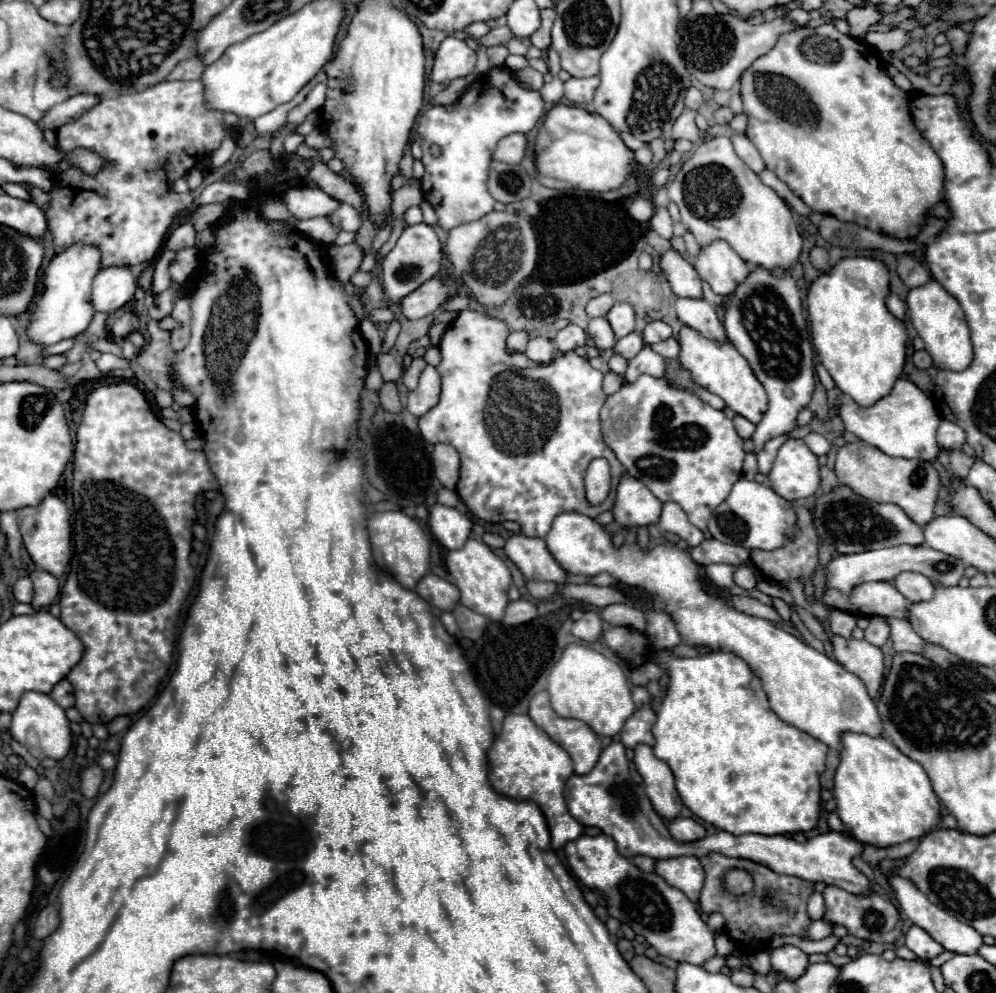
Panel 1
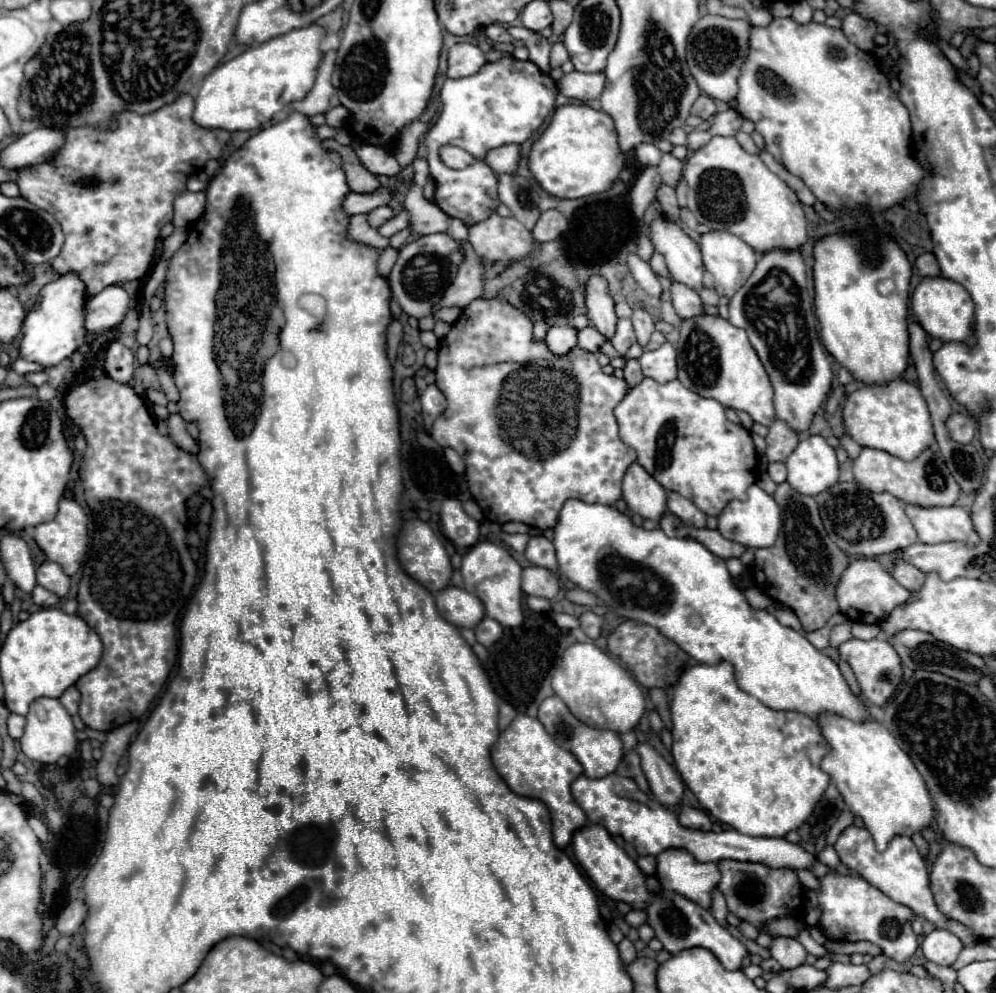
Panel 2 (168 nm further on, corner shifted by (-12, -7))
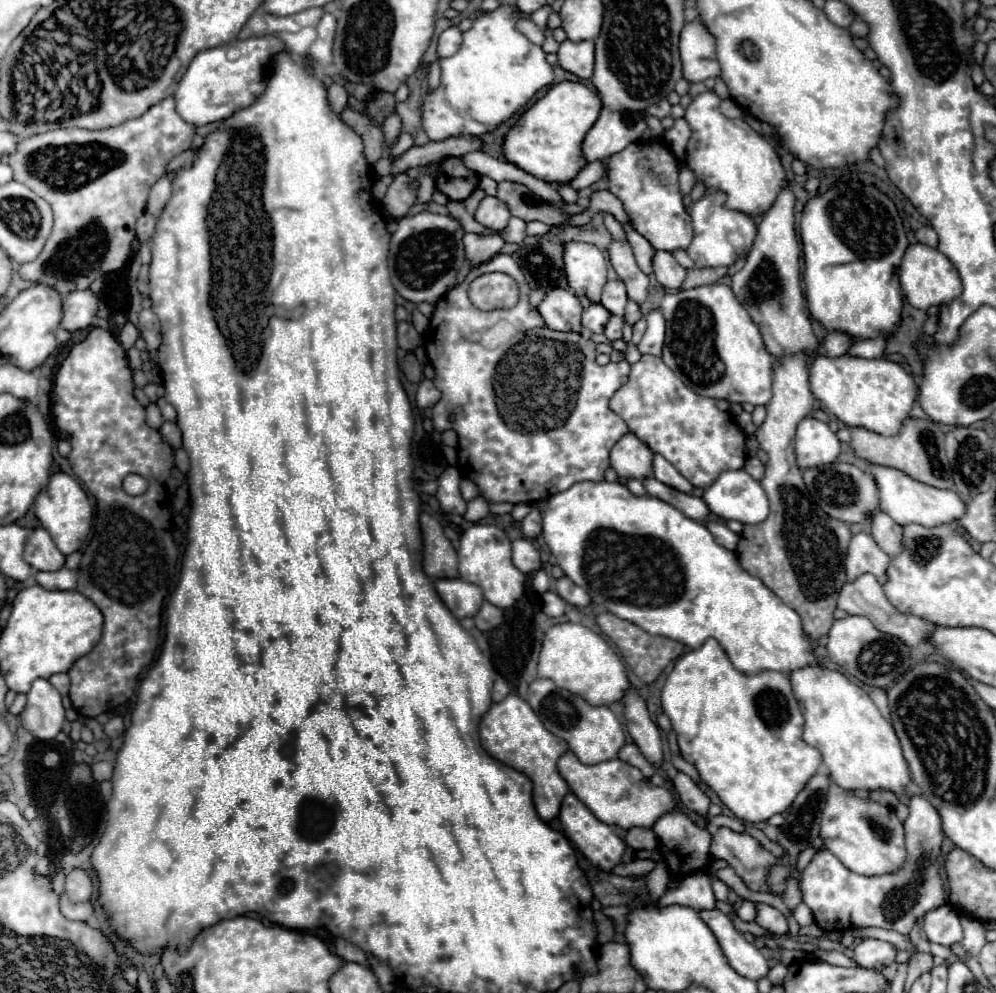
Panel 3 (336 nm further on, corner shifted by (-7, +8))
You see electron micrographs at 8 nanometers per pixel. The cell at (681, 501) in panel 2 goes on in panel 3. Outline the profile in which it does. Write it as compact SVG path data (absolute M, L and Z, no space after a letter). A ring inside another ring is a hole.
M655 454L655 460L653 460L653 476L659 482L663 482L663 484L667 484L667 486L671 486L671 488L675 488L679 492L693 494L693 486L659 454Z

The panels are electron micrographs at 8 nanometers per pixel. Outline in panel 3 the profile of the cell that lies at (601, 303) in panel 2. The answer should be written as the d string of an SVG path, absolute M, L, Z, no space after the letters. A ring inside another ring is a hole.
M565 244L565 272L573 294L587 296L593 304L601 302L607 282L607 260L593 244Z

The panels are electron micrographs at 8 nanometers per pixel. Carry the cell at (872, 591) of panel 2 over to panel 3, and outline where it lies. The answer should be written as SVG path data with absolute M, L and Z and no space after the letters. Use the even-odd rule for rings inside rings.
M855 534L849 542L845 558L847 582L855 582L863 574L873 574L881 584L887 582L887 568L891 558L877 546L869 534Z

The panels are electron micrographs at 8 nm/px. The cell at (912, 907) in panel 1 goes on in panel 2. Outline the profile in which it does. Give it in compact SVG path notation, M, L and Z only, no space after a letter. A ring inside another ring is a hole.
M850 825L846 827L838 841L834 843L834 849L840 857L840 861L856 871L860 877L864 877L872 887L878 887L884 895L888 895L890 899L910 907L918 917L924 917L928 919L930 923L934 923L936 927L942 927L942 929L950 929L954 935L958 935L962 939L964 945L972 945L976 941L976 937L962 925L962 923L956 923L956 921L950 921L946 919L936 903L934 903L934 897L932 897L932 891L930 891L930 883L928 883L928 867L926 867L926 861L922 859L922 855L918 853L916 845L912 843L910 837L894 837L888 847L884 851L878 851L874 847L874 839L870 835L870 831L866 831L866 827L856 827L856 825Z

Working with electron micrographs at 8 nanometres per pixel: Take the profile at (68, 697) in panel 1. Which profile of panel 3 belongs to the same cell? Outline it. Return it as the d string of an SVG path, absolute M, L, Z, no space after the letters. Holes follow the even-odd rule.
M53 674L53 676L49 678L49 682L57 688L57 692L59 692L61 696L65 696L65 694L69 692L69 676L67 676L67 674Z

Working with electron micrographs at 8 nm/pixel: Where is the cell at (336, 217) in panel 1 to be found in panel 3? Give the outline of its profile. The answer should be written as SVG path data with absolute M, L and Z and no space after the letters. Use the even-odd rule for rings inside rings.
M399 174L391 182L385 198L381 200L381 206L387 216L391 218L401 218L407 214L407 210L415 204L417 192L411 188L411 176L409 174Z

